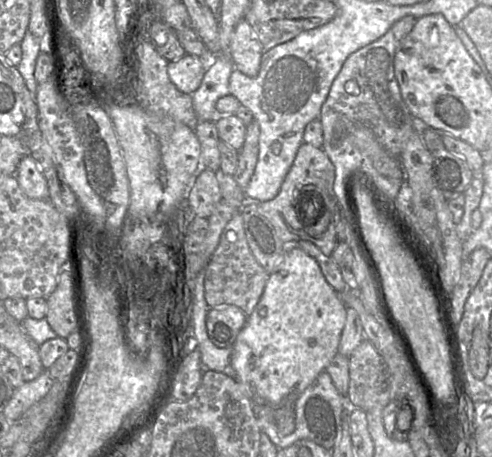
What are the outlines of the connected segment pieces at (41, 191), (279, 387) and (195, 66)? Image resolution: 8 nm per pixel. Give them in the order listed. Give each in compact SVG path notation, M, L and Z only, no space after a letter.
M27 154L21 158L15 176L21 190L28 198L49 199L47 181L32 156Z
M297 245L287 246L286 251L275 270L268 275L268 280L260 300L252 313L247 317L244 327L239 332L232 345L231 365L236 372L236 380L245 391L252 404L252 409L258 418L274 418L282 435L291 434L295 430L294 404L301 393L308 388L325 371L326 367L339 352L340 338L346 323L346 306L341 296L326 281L319 264Z
M185 54L168 62L167 71L171 82L181 92L192 95L200 86L207 64L202 58Z

